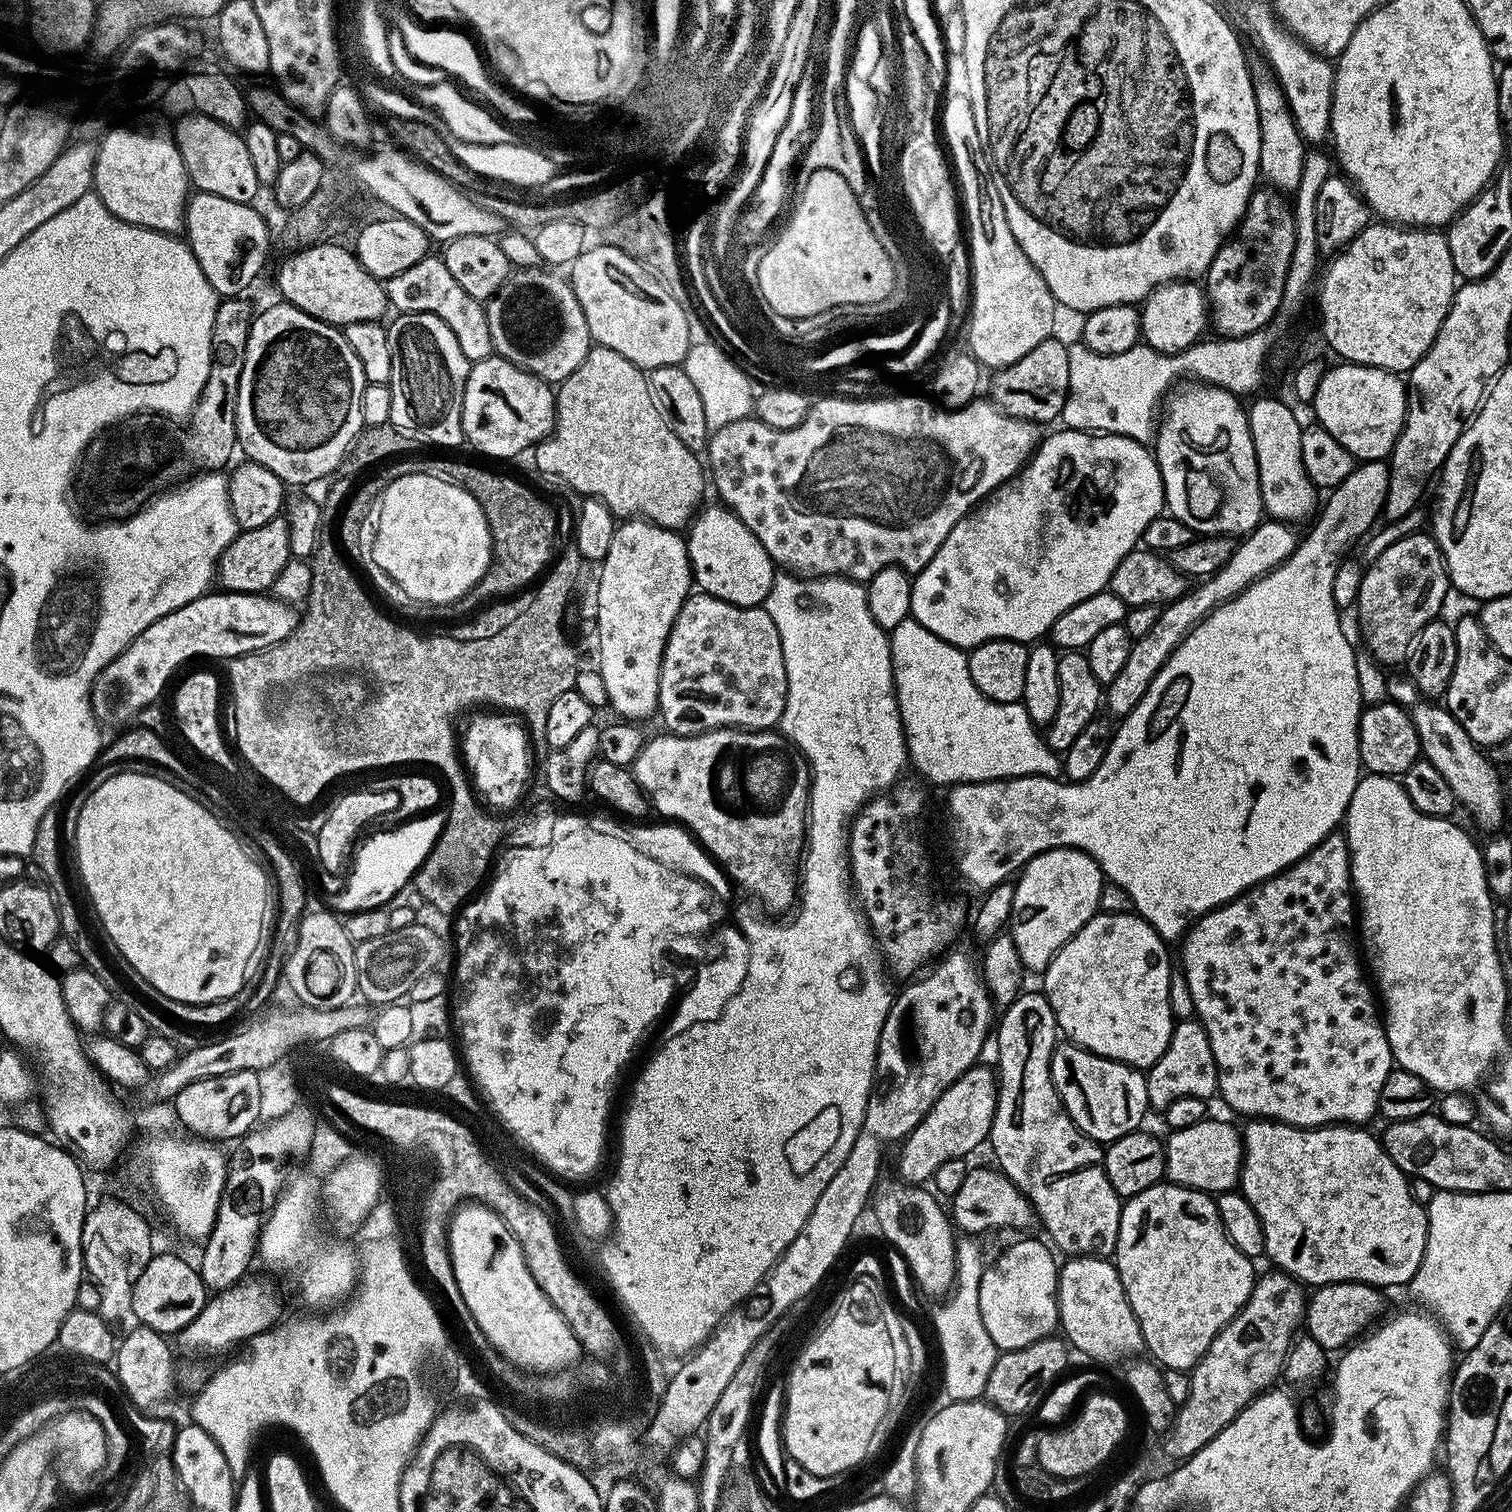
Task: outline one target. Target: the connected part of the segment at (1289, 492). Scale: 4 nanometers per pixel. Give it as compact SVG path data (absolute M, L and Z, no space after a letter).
M1256 400L1252 408L1250 404L1247 414L1260 475L1260 497L1264 511L1273 520L1292 522L1295 516L1317 507L1317 486L1310 474L1306 474L1306 466L1302 466L1302 423L1280 400Z

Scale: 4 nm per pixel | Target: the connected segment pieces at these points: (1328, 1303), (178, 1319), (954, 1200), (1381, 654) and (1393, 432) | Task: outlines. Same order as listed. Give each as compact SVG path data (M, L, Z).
M1323 1284L1313 1292L1305 1305L1304 1326L1307 1333L1327 1352L1343 1349L1382 1314L1383 1293L1370 1284Z
M160 1252L153 1256L134 1284L132 1308L141 1325L161 1334L174 1334L184 1329L201 1313L207 1299L208 1291L201 1280L199 1269L170 1252Z
M969 1167L966 1182L950 1198L950 1216L955 1227L964 1234L984 1232L987 1228L1017 1228L1018 1233L1024 1234L1029 1231L1027 1228L1037 1227L1036 1210L1023 1190L1009 1176L992 1168Z
M1427 531L1412 532L1393 544L1388 544L1376 556L1376 561L1369 568L1363 569L1359 577L1360 589L1355 602L1354 613L1360 619L1360 632L1364 635L1363 647L1376 659L1381 666L1388 664L1403 665L1412 651L1414 638L1432 620L1441 615L1444 608L1444 599L1450 593L1448 567L1444 561L1444 554L1438 542Z
M1337 363L1337 368L1329 367L1324 373L1322 382L1316 391L1314 407L1319 427L1325 428L1357 461L1384 460L1391 457L1392 446L1404 429L1404 414L1408 411L1409 397L1404 396L1406 384L1397 373L1388 372L1384 368L1367 368L1365 364Z

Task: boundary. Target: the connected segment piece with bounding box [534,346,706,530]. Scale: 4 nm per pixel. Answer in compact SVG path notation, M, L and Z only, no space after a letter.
M594 346L586 354L582 366L578 366L578 370L574 370L574 374L570 374L570 378L566 378L558 385L554 395L556 397L556 427L547 440L540 441L534 448L538 471L545 472L548 476L561 476L574 491L581 492L581 497L600 500L617 518L643 518L651 520L653 524L673 530L684 530L689 527L690 521L695 517L702 504L700 499L704 496L706 468L701 457L686 446L682 446L680 439L674 435L674 430L670 430L670 426L662 418L662 414L652 397L652 392L648 388L647 375L641 369L637 368L635 364L631 364L626 358L622 358L622 354L618 354L614 350Z

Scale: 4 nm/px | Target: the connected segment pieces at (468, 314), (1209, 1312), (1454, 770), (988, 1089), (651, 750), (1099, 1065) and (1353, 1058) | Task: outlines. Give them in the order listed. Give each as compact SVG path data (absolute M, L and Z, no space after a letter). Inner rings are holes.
M429 254L419 260L410 270L406 270L397 276L391 276L386 281L388 303L397 313L425 312L434 314L454 330L458 338L458 346L462 346L462 354L466 354L469 362L485 360L493 355L492 339L490 338L490 326L485 305L479 300L470 298L458 282L454 282L450 270L446 270L443 259L439 255Z
M1171 1182L1155 1184L1146 1190L1142 1190L1142 1194L1129 1196L1123 1201L1120 1210L1120 1229L1118 1230L1114 1263L1122 1278L1122 1286L1126 1290L1126 1298L1130 1302L1130 1306L1140 1323L1140 1329L1144 1335L1144 1347L1149 1353L1152 1351L1150 1353L1151 1359L1164 1368L1178 1368L1181 1370L1195 1368L1196 1363L1206 1354L1206 1350L1213 1338L1240 1313L1244 1303L1250 1298L1252 1287L1255 1286L1258 1279L1258 1272L1252 1269L1253 1261L1241 1254L1228 1241L1228 1236L1225 1234L1224 1227L1220 1221L1220 1212L1216 1208L1215 1199L1209 1193L1200 1192L1197 1188L1183 1188Z
M1407 675L1388 676L1388 695L1401 706L1411 706L1410 715L1418 730L1423 759L1429 760L1446 778L1446 782L1450 782L1450 788L1454 790L1462 808L1465 808L1482 827L1498 827L1504 820L1504 792L1500 789L1500 776L1496 773L1499 771L1473 742L1470 734L1466 734L1466 730L1462 730L1459 722L1448 713L1447 707L1439 703L1420 702L1424 704L1413 706L1412 703L1418 700L1418 693L1416 685Z
M973 1066L966 1070L957 1078L946 1091L934 1102L934 1106L922 1118L922 1122L906 1137L899 1145L900 1161L896 1168L900 1171L899 1179L905 1184L913 1186L924 1186L931 1181L933 1174L942 1166L942 1162L959 1160L961 1158L971 1157L971 1152L979 1146L980 1143L987 1141L992 1135L992 1123L996 1113L996 1074L991 1067L980 1068Z
M716 728L698 736L663 735L653 740L651 737L630 766L631 776L643 789L651 807L655 811L657 808L665 821L687 828L725 873L746 891L753 892L770 911L791 909L798 900L798 861L806 844L808 793L812 787L804 755L796 751L787 736L776 730ZM719 756L728 759L728 768L732 771L728 780L736 788L716 789L716 759ZM716 800L722 807L729 808L736 820L716 820Z
M1071 1042L1057 1043L1056 1049L1052 1052L1050 1062L1050 1074L1060 1095L1060 1101L1064 1103L1069 1118L1076 1123L1076 1128L1084 1135L1096 1141L1101 1146L1113 1144L1118 1138L1137 1131L1144 1120L1144 1115L1150 1112L1148 1103L1148 1077L1141 1069L1132 1068L1117 1060L1111 1060L1105 1056L1099 1056L1093 1052L1087 1052L1079 1044Z
M1343 835L1329 836L1320 847L1293 864L1288 871L1271 876L1266 882L1244 892L1229 904L1223 904L1213 912L1199 917L1185 931L1182 943L1184 949L1180 952L1180 960L1184 963L1184 980L1188 983L1188 992L1192 995L1193 1006L1196 1007L1195 1019L1203 1024L1210 1050L1214 1054L1219 1099L1224 1099L1234 1111L1241 1112L1244 1116L1264 1116L1260 1118L1277 1124L1290 1124L1294 1128L1326 1128L1330 1124L1360 1126L1368 1122L1364 1120L1377 1115L1382 1086L1394 1071L1394 1061L1392 1048L1388 1045L1388 1033L1378 1011L1378 1000L1358 951L1358 916L1354 911L1350 853Z

